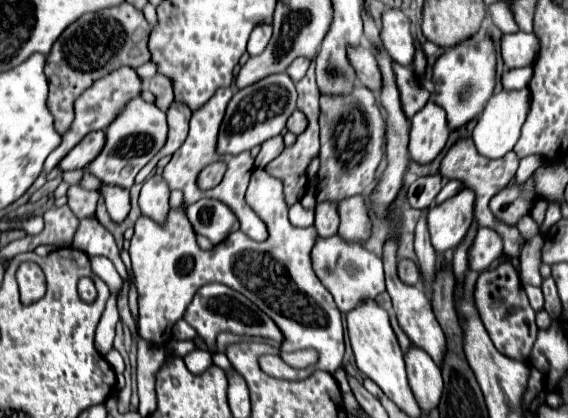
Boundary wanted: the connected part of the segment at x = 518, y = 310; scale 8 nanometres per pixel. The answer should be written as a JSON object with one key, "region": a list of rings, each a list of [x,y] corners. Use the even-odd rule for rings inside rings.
{"region":[[[502,264],[496,270],[482,272],[476,282],[474,300],[476,300],[480,320],[486,326],[496,350],[512,360],[526,362],[536,342],[538,328],[534,322],[534,310],[528,302],[528,296],[524,294],[520,278],[516,278],[516,270],[510,264]]]}

